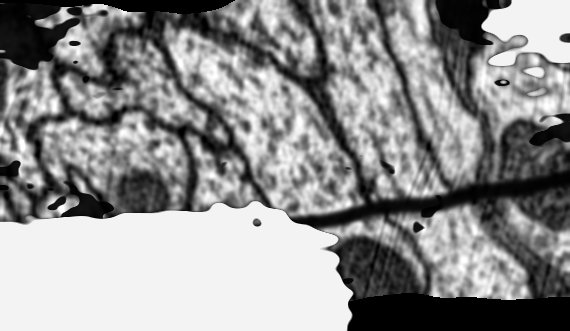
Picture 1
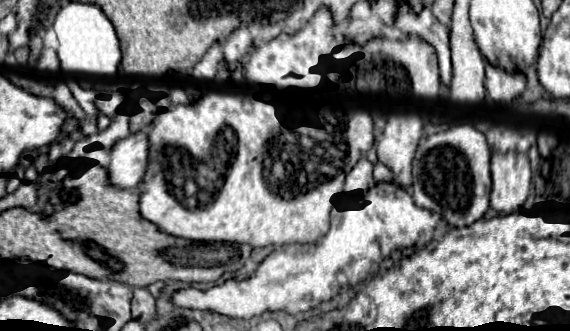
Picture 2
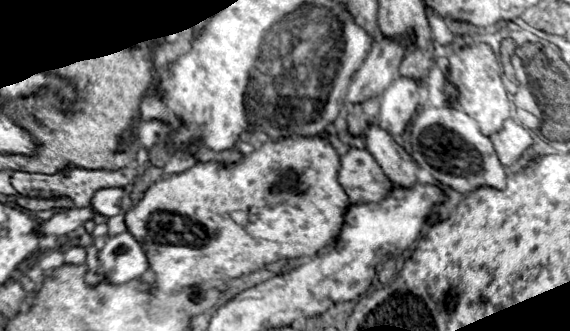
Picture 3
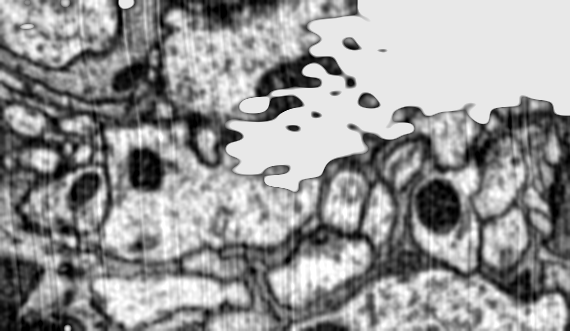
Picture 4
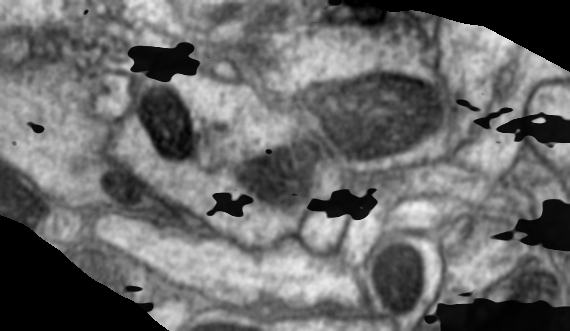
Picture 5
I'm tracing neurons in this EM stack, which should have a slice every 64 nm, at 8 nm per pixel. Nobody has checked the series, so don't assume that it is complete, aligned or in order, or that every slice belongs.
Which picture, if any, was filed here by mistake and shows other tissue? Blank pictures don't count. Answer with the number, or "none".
1

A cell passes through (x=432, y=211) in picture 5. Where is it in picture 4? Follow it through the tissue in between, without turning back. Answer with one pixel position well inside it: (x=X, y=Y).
(x=404, y=162)

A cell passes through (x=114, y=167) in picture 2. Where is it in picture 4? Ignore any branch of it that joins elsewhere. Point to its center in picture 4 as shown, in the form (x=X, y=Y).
(x=75, y=200)

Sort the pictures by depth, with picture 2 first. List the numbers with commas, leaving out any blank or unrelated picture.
2, 5, 3, 4

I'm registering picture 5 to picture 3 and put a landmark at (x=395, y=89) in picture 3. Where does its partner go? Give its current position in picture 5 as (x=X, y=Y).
(x=417, y=205)

